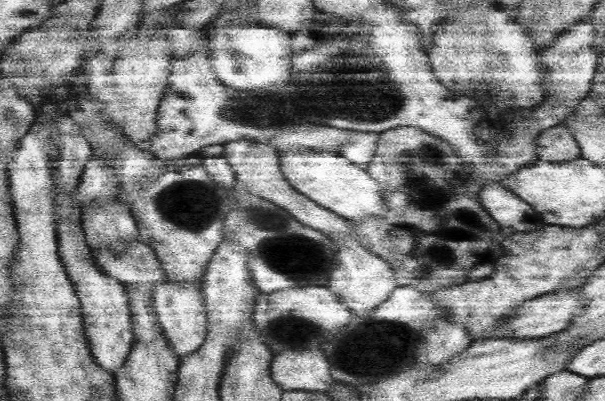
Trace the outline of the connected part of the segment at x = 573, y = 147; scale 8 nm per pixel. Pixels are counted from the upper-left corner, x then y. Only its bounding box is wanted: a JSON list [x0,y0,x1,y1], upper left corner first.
[535,124,581,163]

